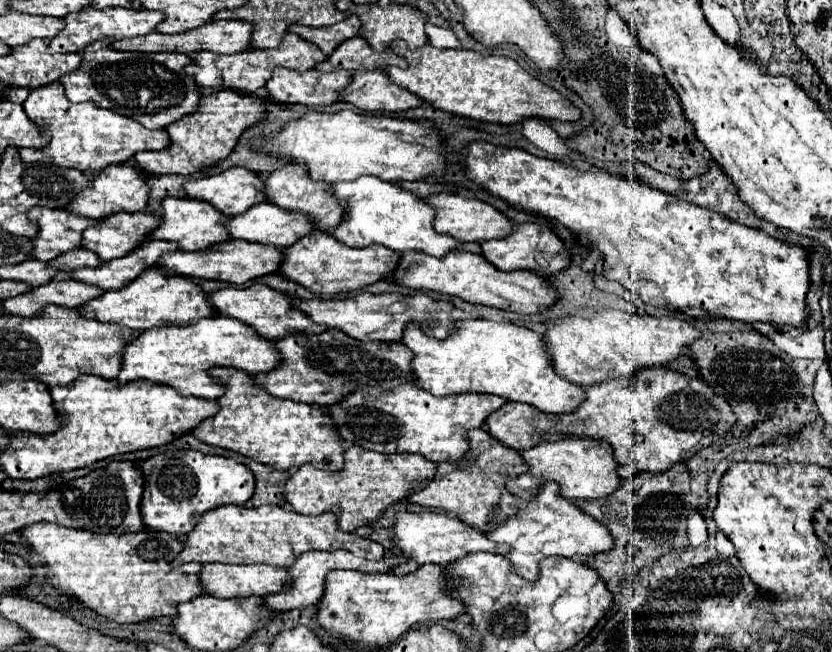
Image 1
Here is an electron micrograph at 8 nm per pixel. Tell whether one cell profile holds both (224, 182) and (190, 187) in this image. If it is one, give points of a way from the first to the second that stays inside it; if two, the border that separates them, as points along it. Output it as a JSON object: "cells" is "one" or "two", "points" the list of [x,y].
{"cells":"one","points":[[207,185]]}

